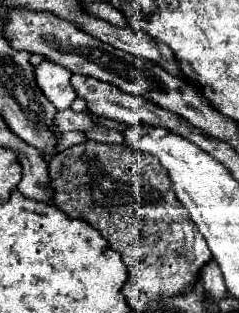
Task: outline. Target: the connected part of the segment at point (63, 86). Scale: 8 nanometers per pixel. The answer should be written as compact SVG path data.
M43 61L41 65L35 67L35 77L37 77L37 85L41 87L43 95L59 109L63 111L65 107L69 107L75 99L77 93L71 87L69 79L71 79L71 71L65 69L63 65L51 63L51 61Z

